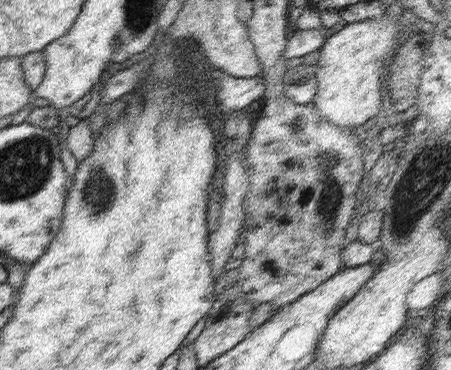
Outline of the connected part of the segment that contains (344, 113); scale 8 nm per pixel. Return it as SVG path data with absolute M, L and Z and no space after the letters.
M384 15L380 18L347 23L340 31L325 40L319 50L320 60L315 64L317 91L312 103L316 105L318 113L327 122L336 127L356 130L361 124L377 119L377 114L382 108L381 90L387 84L387 80L384 81L383 78L388 75L388 66L401 42L401 40L394 38L398 34L398 28L400 28L400 17L399 15L396 19L390 19L389 15Z

